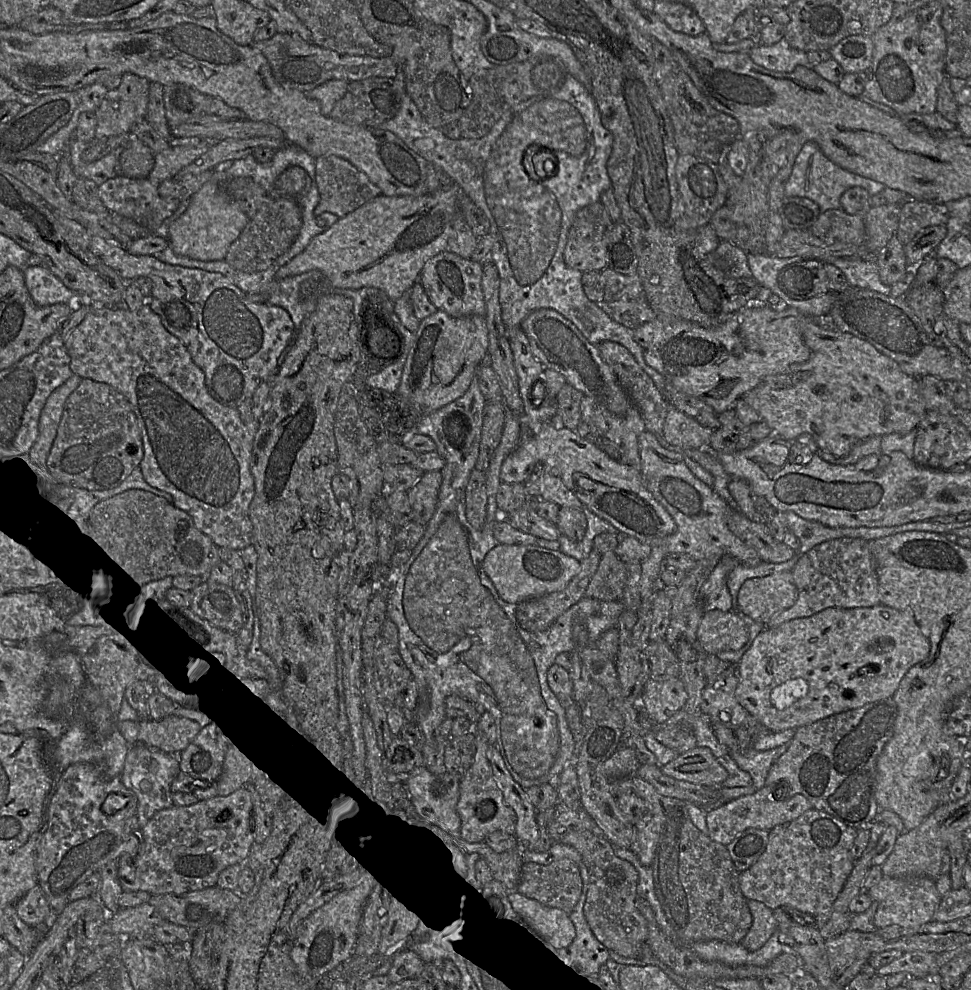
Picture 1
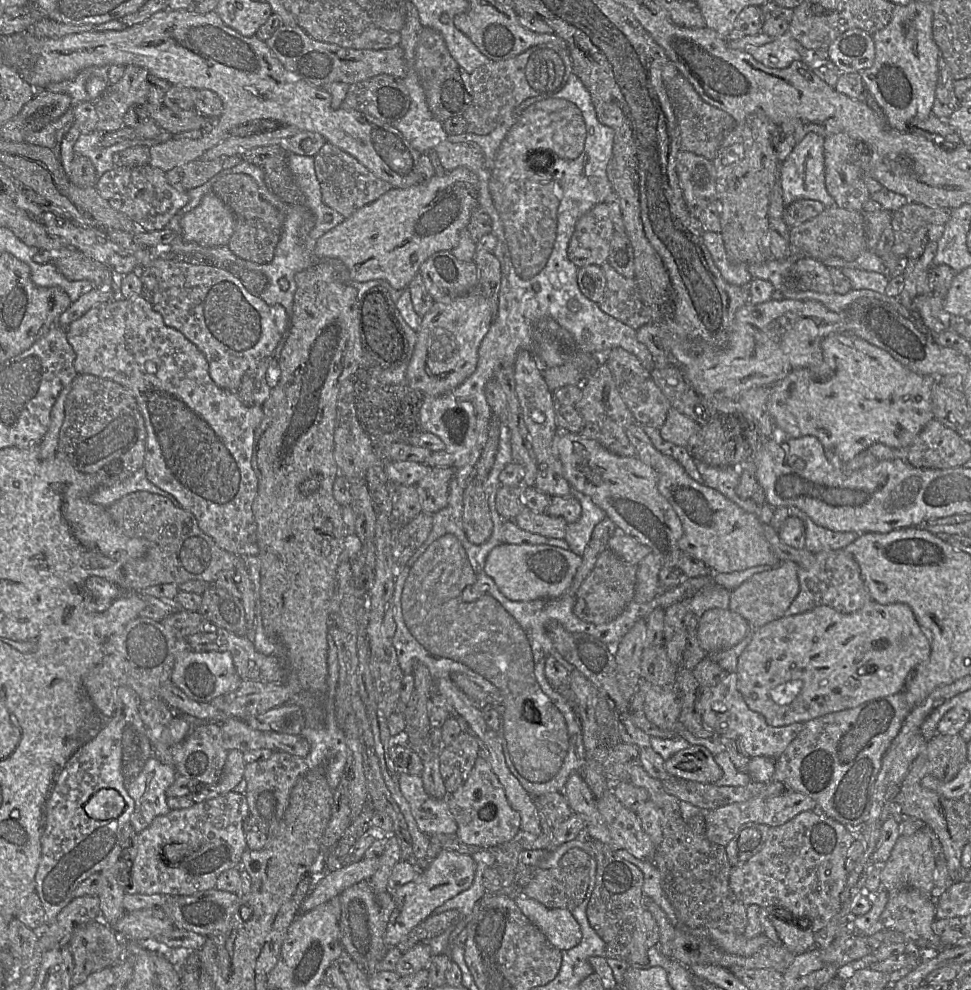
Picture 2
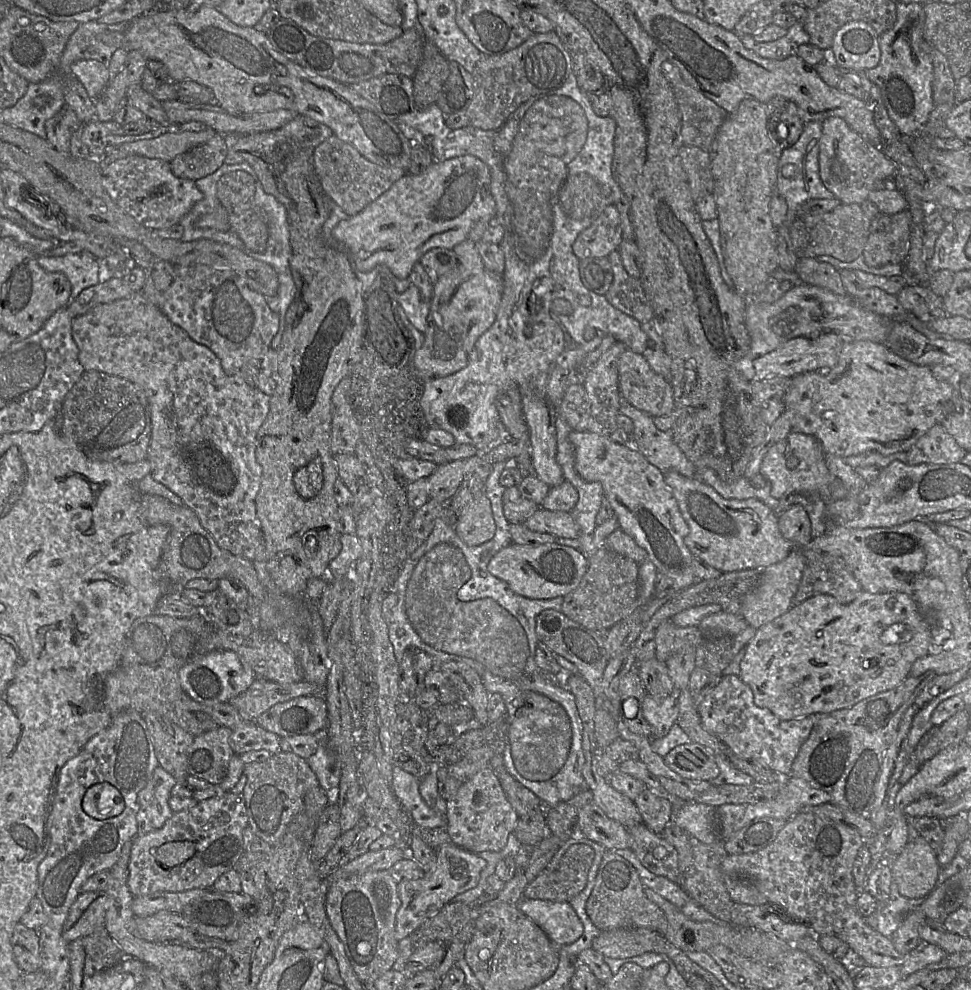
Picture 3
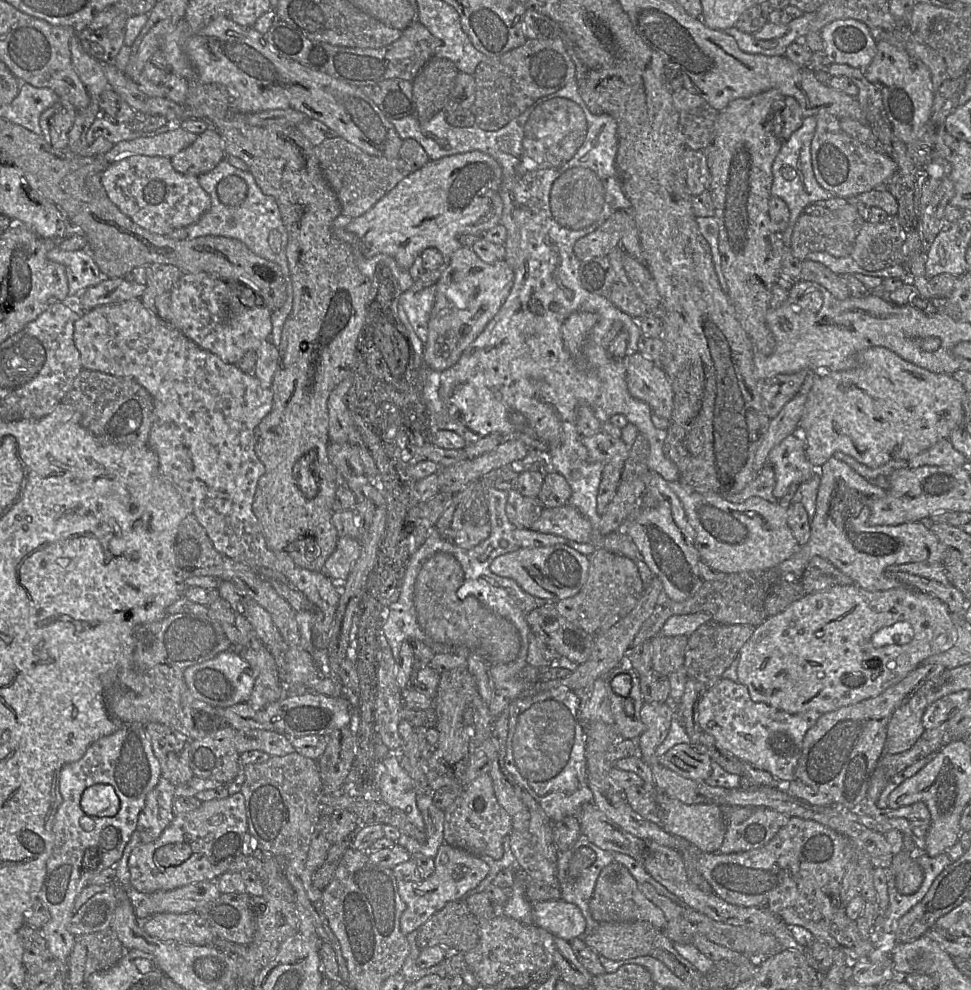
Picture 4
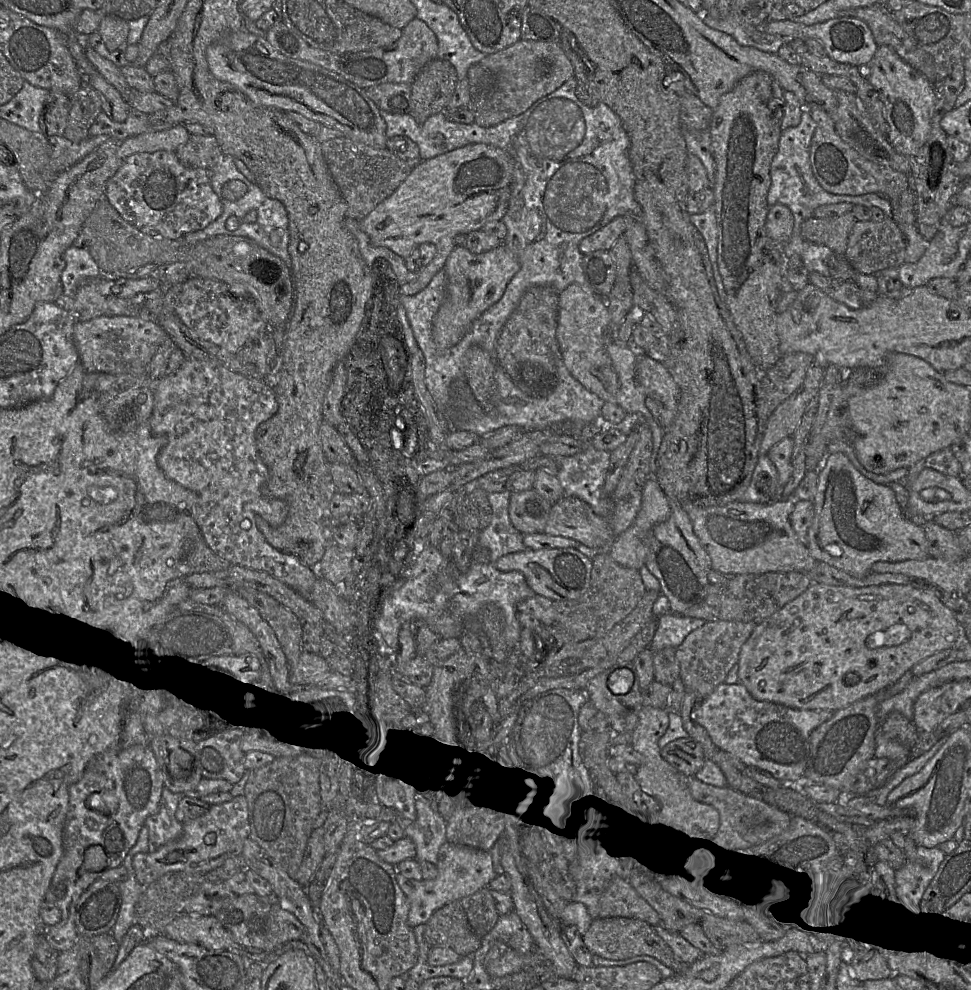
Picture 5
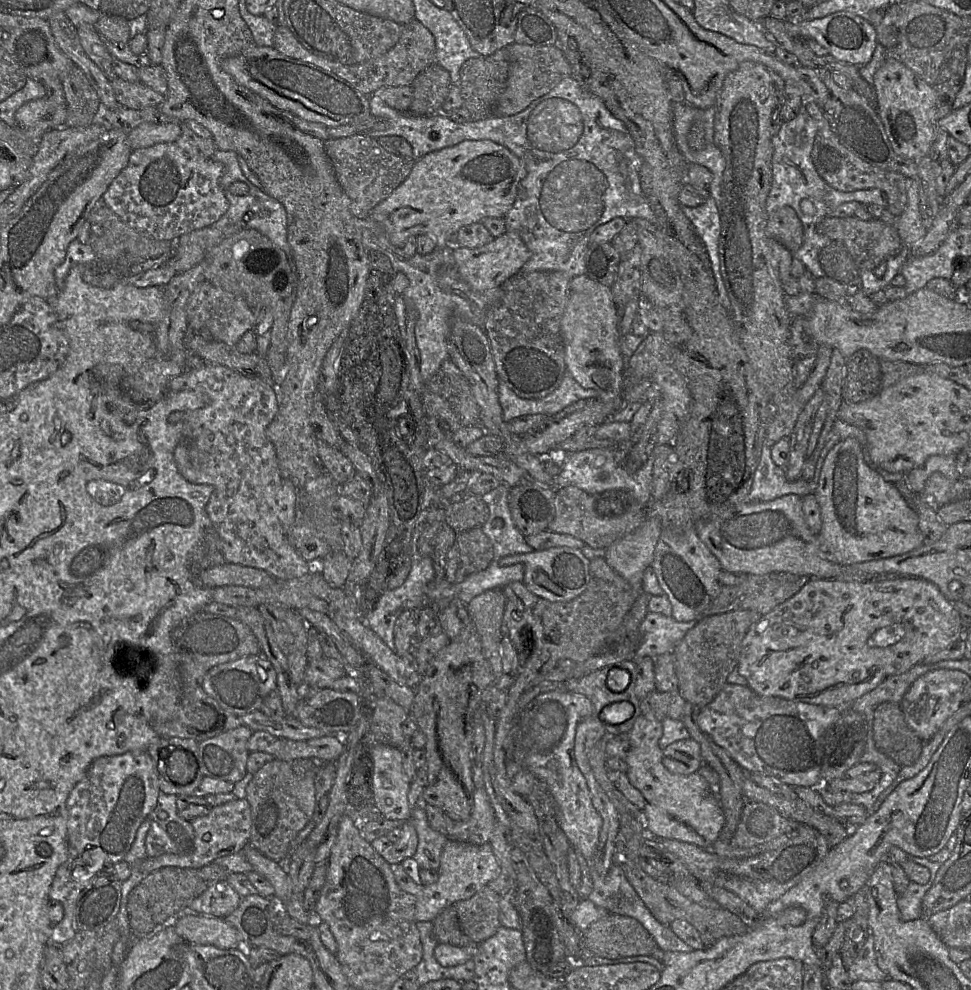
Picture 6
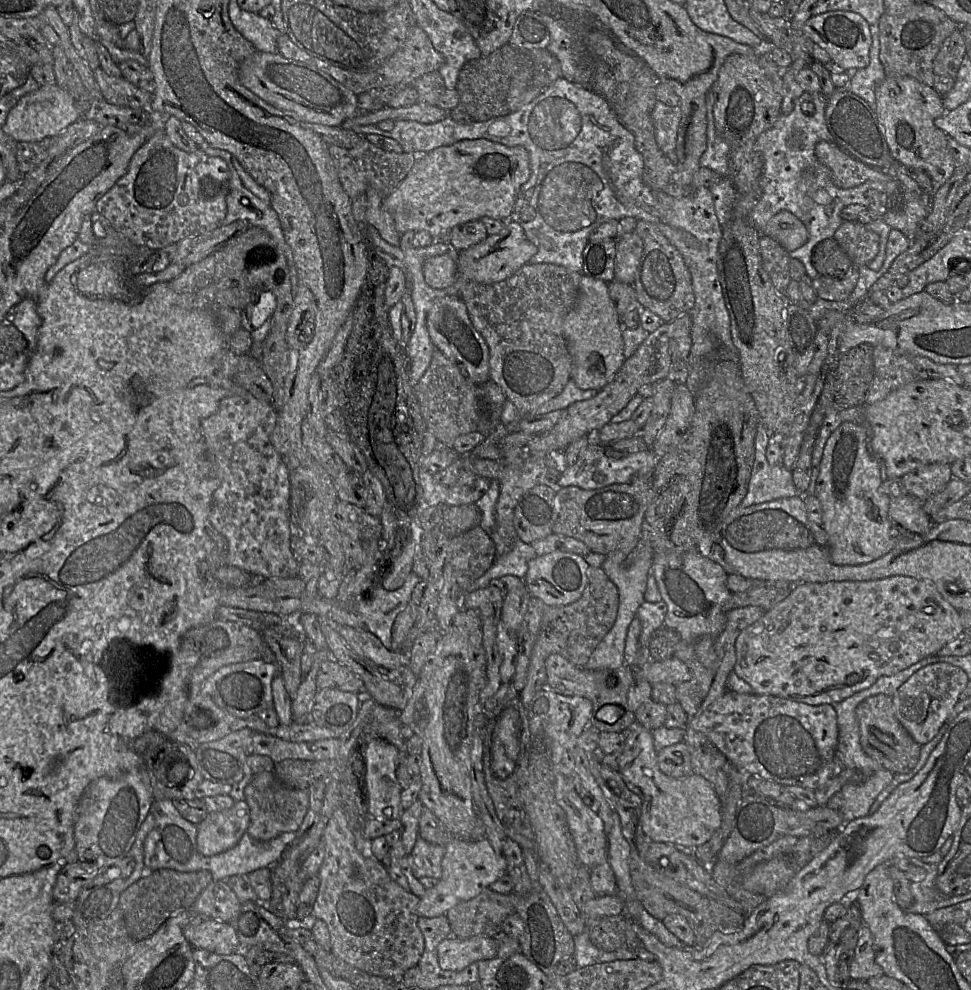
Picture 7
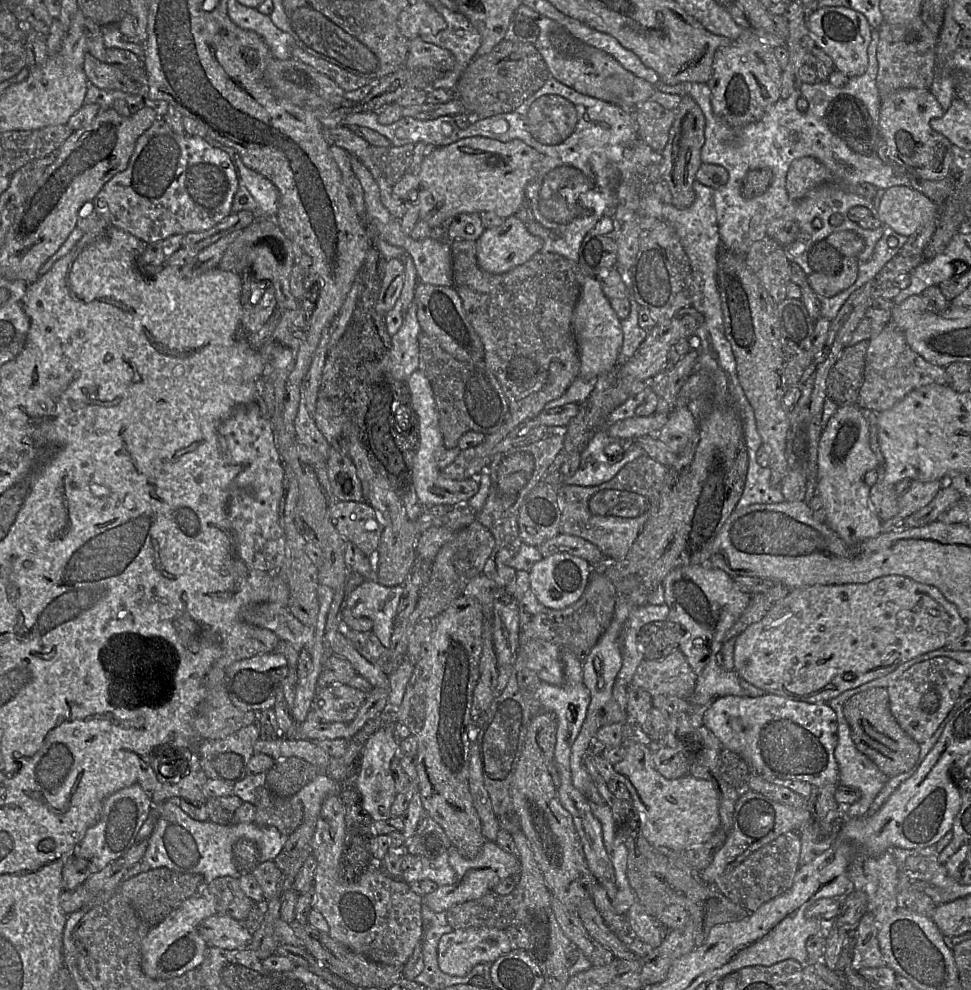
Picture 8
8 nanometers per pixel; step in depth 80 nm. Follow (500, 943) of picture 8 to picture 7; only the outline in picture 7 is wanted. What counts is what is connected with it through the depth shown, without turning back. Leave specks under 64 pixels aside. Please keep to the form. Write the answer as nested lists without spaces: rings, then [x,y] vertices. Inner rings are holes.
[[[450,936],[437,947],[438,963],[441,969],[461,971],[480,960],[489,960],[497,955],[496,937],[474,936],[461,939]]]

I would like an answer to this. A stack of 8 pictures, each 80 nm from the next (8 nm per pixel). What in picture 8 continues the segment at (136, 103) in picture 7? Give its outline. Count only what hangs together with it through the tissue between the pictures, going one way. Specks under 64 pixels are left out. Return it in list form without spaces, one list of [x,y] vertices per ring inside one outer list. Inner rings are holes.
[[[88,52],[84,57],[84,72],[89,84],[103,90],[118,90],[138,94],[140,84],[133,81],[118,68],[101,62]]]

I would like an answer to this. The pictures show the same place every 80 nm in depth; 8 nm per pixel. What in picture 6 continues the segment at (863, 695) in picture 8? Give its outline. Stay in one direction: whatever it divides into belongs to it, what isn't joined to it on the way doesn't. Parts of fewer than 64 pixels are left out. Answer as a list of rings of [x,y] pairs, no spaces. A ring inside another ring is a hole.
[[[893,702],[875,708],[872,736],[876,748],[900,767],[914,764],[925,743],[908,726],[899,704]]]

